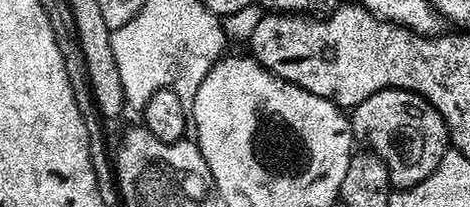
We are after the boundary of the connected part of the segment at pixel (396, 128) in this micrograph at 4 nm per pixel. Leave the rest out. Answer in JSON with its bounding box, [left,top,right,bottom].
[351,89,451,190]

